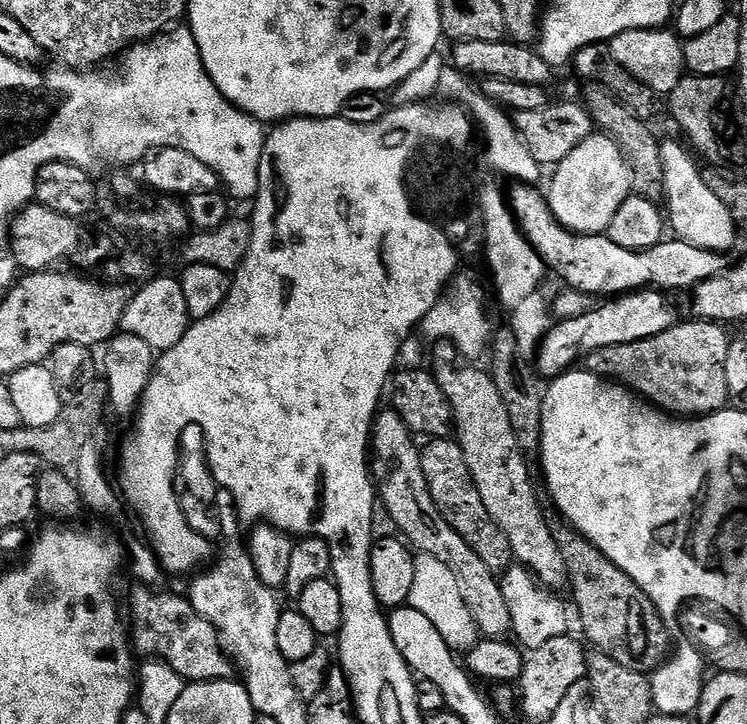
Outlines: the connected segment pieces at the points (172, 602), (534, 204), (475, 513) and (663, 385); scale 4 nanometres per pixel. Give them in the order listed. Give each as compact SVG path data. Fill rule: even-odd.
M143 586L133 589L130 640L137 653L145 652L145 657L166 661L171 668L178 670L185 682L227 680L233 675L233 661L222 651L216 627L199 616L188 599L183 595L171 596L165 590Z
M516 186L510 195L510 207L530 246L544 260L549 273L561 276L569 289L593 298L615 298L644 289L663 290L672 294L675 288L691 290L702 282L722 274L730 260L723 252L702 250L675 238L665 238L646 250L626 250L607 236L582 236L560 227L543 191L536 186Z
M432 438L427 441L428 445L420 448L420 462L422 474L426 476L428 489L438 506L438 510L454 526L454 530L466 538L466 542L490 566L490 570L497 574L503 573L513 563L514 557L506 542L502 530L486 514L486 508L482 506L482 498L478 494L470 472L466 470L464 455L460 445L452 438Z
M688 318L688 321L677 322L670 330L658 334L654 338L646 338L642 342L630 342L626 346L606 346L602 350L594 350L589 356L583 357L582 364L587 371L594 373L595 376L602 376L609 382L623 384L630 392L635 392L637 396L648 401L649 404L677 417L700 417L711 416L713 412L719 412L728 404L728 387L726 386L726 350L730 343L730 336L723 332L725 329L719 323L710 320L697 320Z

